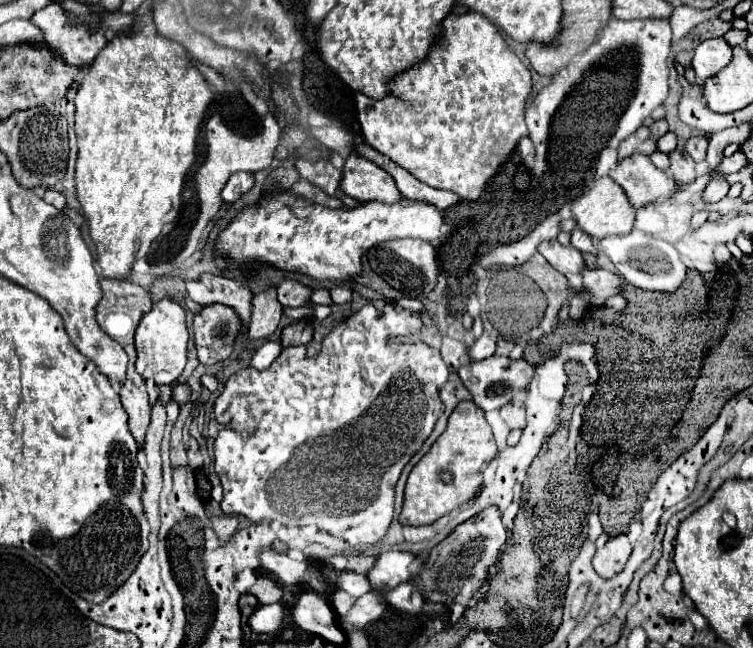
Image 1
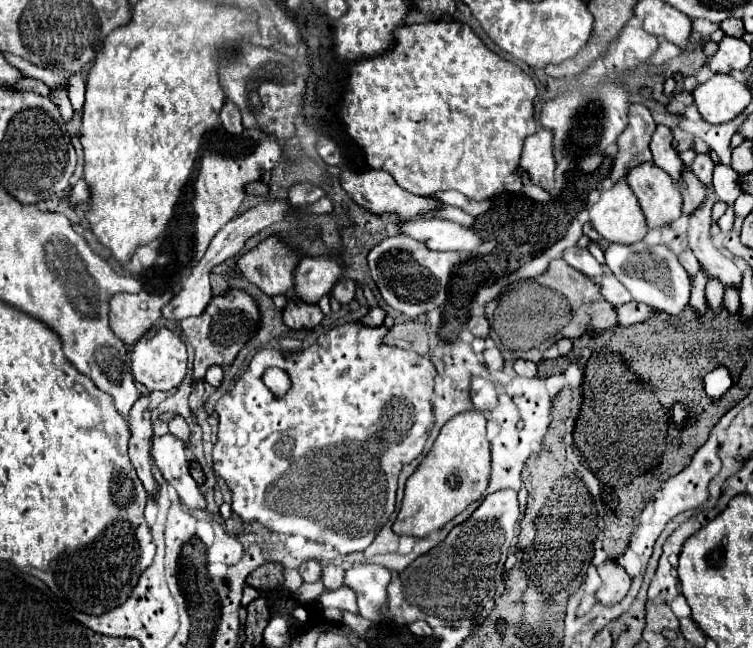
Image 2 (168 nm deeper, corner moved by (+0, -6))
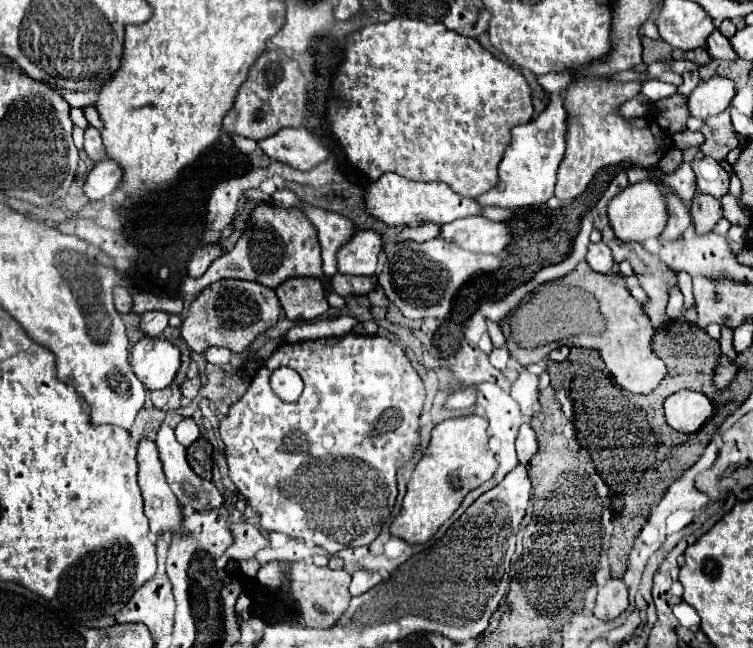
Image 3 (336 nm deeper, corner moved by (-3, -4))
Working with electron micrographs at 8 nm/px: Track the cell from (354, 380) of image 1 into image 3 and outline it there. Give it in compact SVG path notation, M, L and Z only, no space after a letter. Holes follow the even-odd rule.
M350 332L350 334L338 336L338 338L308 340L308 342L298 342L298 344L280 344L272 352L272 356L256 370L246 394L238 402L234 402L228 410L228 416L220 420L220 436L224 442L224 454L226 454L226 462L228 462L230 480L234 482L238 492L244 496L248 506L260 514L264 530L276 530L276 532L284 532L292 538L302 538L306 542L322 546L328 554L336 554L348 546L366 546L380 534L382 524L392 514L392 508L396 502L396 472L398 472L398 468L402 464L406 464L420 450L420 442L422 442L422 438L420 438L420 414L422 414L424 398L426 398L424 382L422 382L420 374L416 372L416 368L412 366L406 350L386 336L376 336L376 334L368 336L368 334ZM278 366L290 366L304 380L302 396L292 404L282 402L272 392L272 388L268 384L268 374L272 370L276 370Z

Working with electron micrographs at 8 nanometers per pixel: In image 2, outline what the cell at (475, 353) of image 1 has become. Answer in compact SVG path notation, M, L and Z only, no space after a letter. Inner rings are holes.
M497 346L487 348L483 352L483 356L485 356L485 362L487 362L487 368L489 370L501 370L503 368L503 356L501 356L501 352L499 352Z

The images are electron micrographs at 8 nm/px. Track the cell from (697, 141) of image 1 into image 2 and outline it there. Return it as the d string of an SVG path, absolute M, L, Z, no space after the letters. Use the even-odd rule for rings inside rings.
M697 154L697 158L695 158L695 162L691 164L691 172L707 186L707 188L711 188L711 176L713 176L713 160L711 160L711 156L707 156L707 154Z

